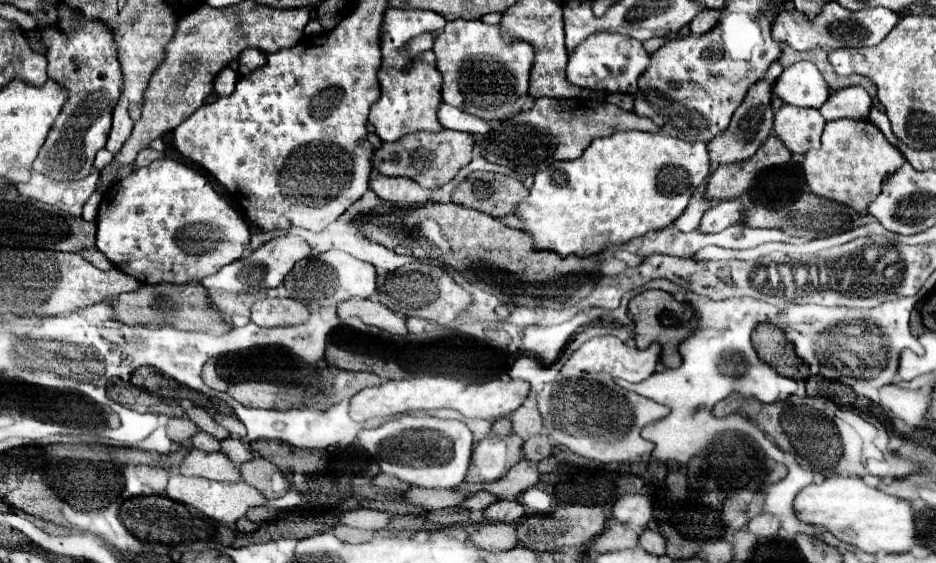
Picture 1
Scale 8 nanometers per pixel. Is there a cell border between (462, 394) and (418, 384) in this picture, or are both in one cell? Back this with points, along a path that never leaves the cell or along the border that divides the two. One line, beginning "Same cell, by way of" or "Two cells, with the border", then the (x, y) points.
Same cell, by way of (440, 396)

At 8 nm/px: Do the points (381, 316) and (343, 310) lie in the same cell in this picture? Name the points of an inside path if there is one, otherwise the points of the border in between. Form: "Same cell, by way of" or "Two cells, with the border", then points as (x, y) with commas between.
Same cell, by way of (362, 310)

